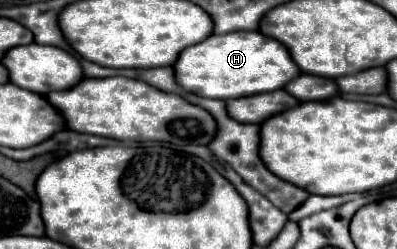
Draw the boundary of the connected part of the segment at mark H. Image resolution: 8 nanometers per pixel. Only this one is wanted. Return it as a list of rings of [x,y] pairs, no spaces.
[[[235,31],[227,35],[211,35],[205,41],[185,47],[175,65],[175,81],[189,93],[211,99],[233,99],[255,93],[283,89],[291,79],[301,75],[289,57],[289,51],[275,39],[259,31]]]

